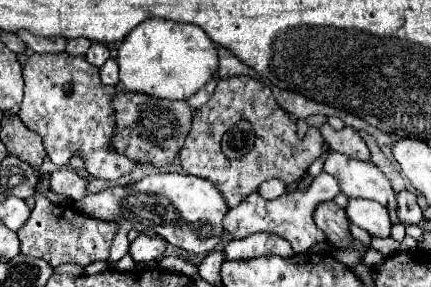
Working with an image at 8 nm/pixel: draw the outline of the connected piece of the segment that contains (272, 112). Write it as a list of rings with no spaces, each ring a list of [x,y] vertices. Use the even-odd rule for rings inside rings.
[[[225,77],[217,81],[215,93],[211,99],[195,111],[193,127],[185,139],[183,149],[179,151],[179,161],[189,175],[209,179],[215,183],[223,195],[229,209],[237,207],[247,195],[251,195],[263,181],[273,177],[285,181],[287,185],[295,183],[307,173],[307,167],[319,157],[323,147],[323,137],[315,127],[307,129],[305,137],[297,137],[295,119],[289,117],[275,101],[271,89],[253,77]],[[237,121],[249,121],[255,131],[253,149],[237,161],[229,161],[221,153],[221,137]]]

